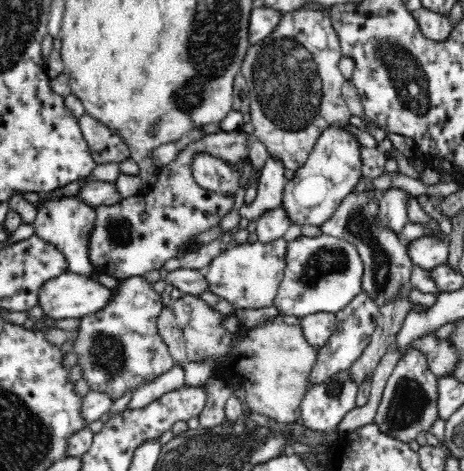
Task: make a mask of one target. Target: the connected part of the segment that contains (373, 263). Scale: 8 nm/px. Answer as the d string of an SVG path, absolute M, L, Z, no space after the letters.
M351 191L331 220L327 220L321 229L324 234L349 242L356 247L363 262L364 274L362 291L371 297L377 307L396 301L403 291L409 291L412 267L408 256L408 248L399 241L398 234L381 229L377 218L378 203L371 202L367 192Z

